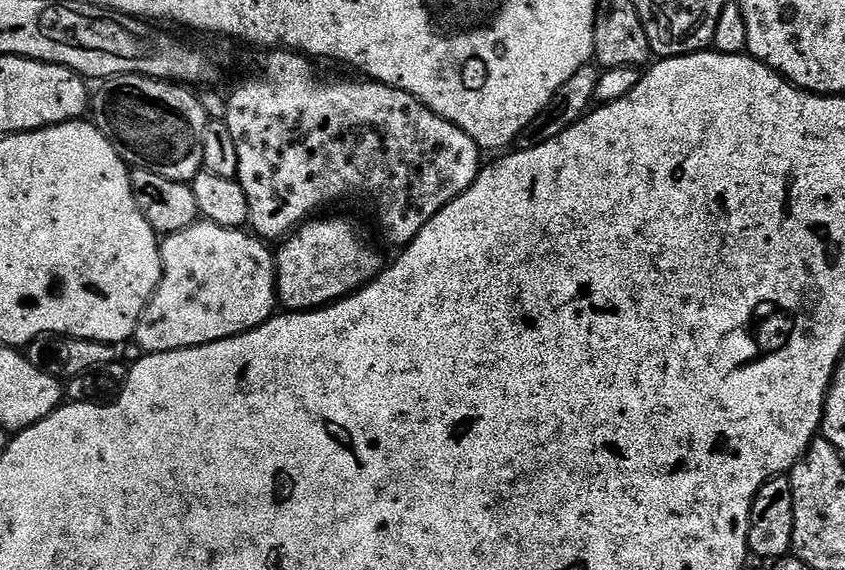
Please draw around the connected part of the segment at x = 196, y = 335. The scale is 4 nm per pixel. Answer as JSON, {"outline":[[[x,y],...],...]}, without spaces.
{"outline":[[[197,222],[173,236],[163,237],[160,257],[162,278],[138,322],[134,337],[145,353],[197,348],[231,336],[241,336],[271,320],[277,311],[276,257],[265,241],[247,231]]]}

